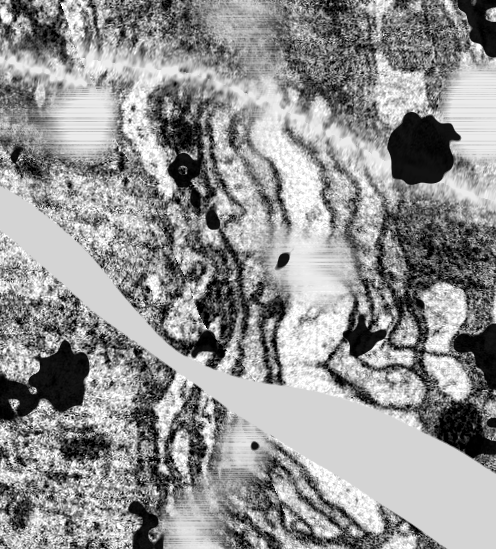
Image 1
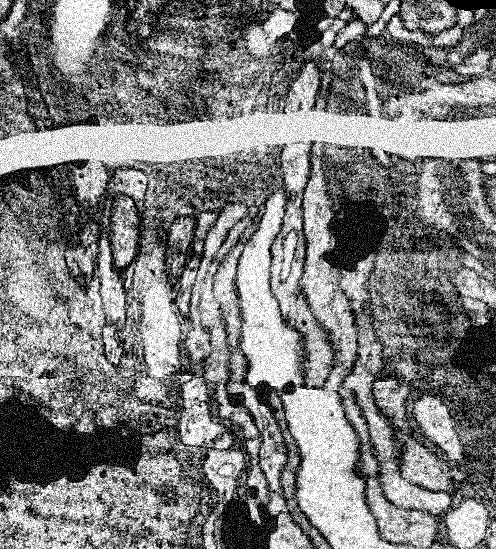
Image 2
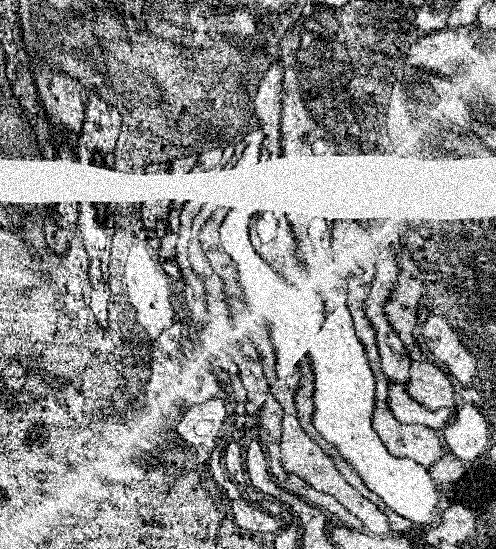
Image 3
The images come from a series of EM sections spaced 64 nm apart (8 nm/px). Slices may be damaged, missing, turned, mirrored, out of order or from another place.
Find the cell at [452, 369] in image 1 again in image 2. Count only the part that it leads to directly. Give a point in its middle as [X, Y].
[467, 525]

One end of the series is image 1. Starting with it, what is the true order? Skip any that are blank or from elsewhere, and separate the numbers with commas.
1, 3, 2

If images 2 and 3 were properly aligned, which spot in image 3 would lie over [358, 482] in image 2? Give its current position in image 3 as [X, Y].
[362, 399]

